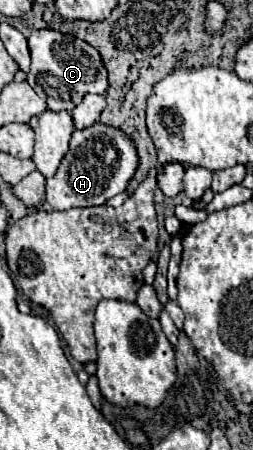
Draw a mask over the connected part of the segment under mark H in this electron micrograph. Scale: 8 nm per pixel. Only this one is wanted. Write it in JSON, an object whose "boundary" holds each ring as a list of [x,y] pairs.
{"boundary":[[[93,124],[85,130],[75,130],[71,136],[69,152],[61,160],[61,166],[53,178],[47,180],[47,202],[53,210],[71,210],[85,206],[99,206],[119,192],[125,192],[133,170],[137,168],[137,152],[121,130]]]}

